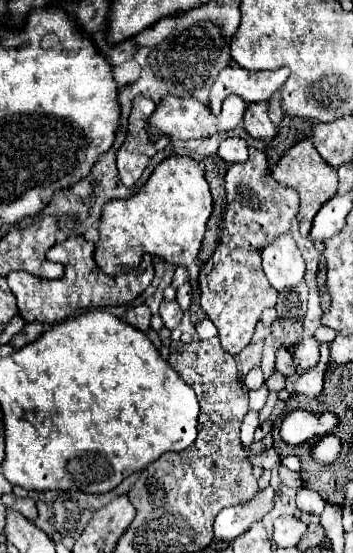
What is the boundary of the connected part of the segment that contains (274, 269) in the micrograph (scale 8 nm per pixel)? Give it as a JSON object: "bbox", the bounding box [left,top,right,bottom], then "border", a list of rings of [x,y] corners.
{"bbox":[261,234,305,290],"border":[[[291,234],[275,238],[261,252],[263,272],[275,290],[293,290],[305,280],[305,260]]]}

